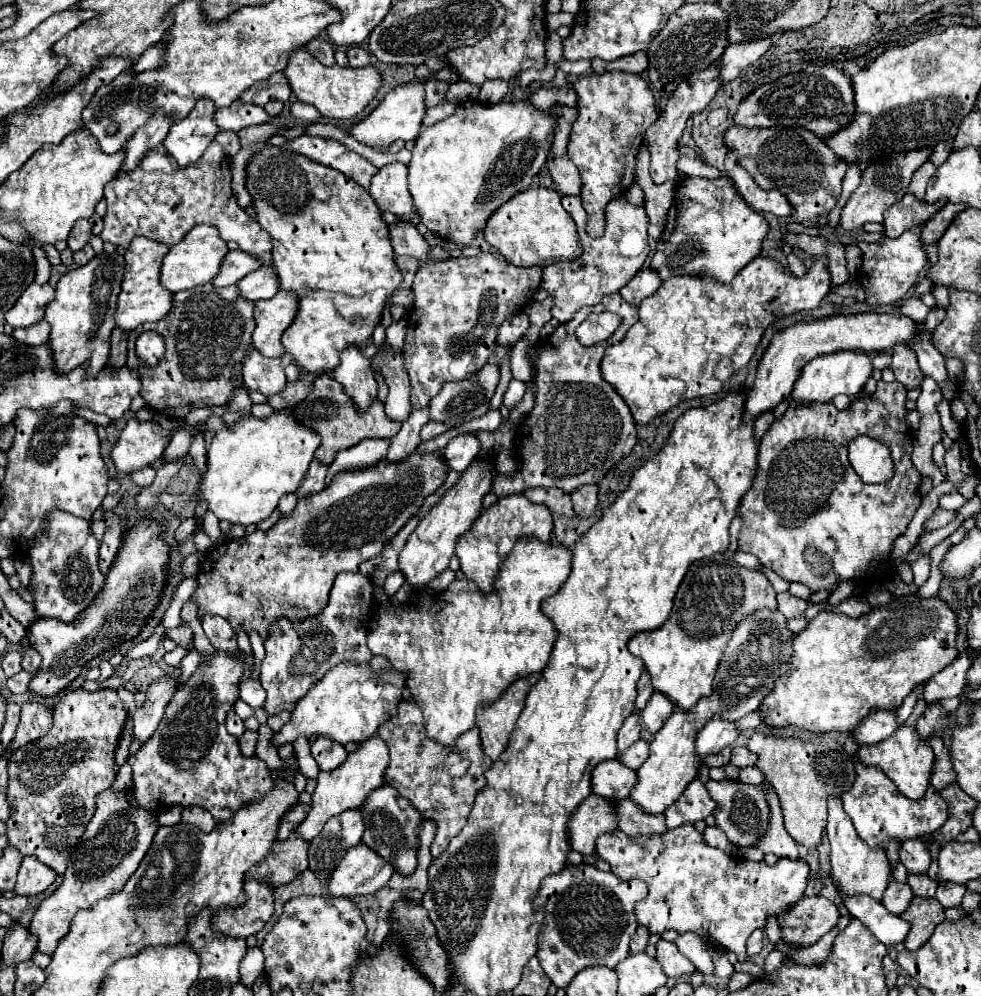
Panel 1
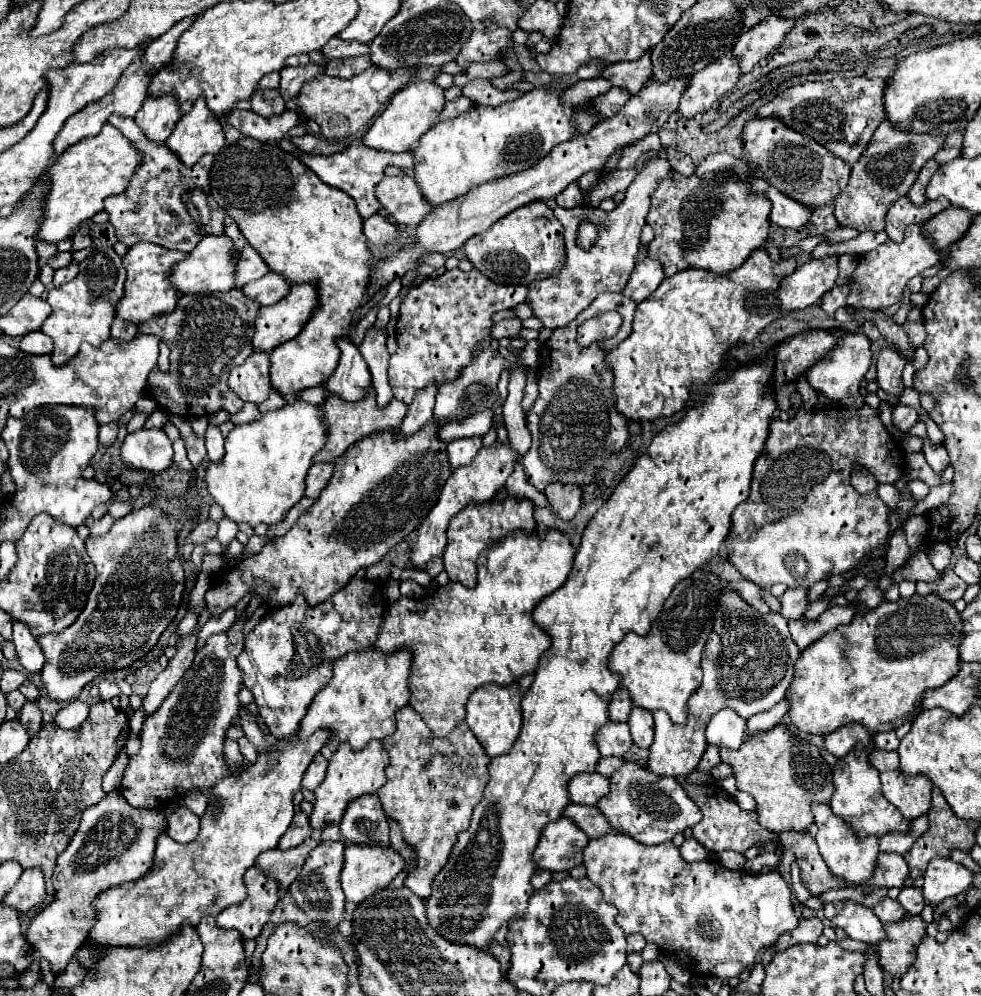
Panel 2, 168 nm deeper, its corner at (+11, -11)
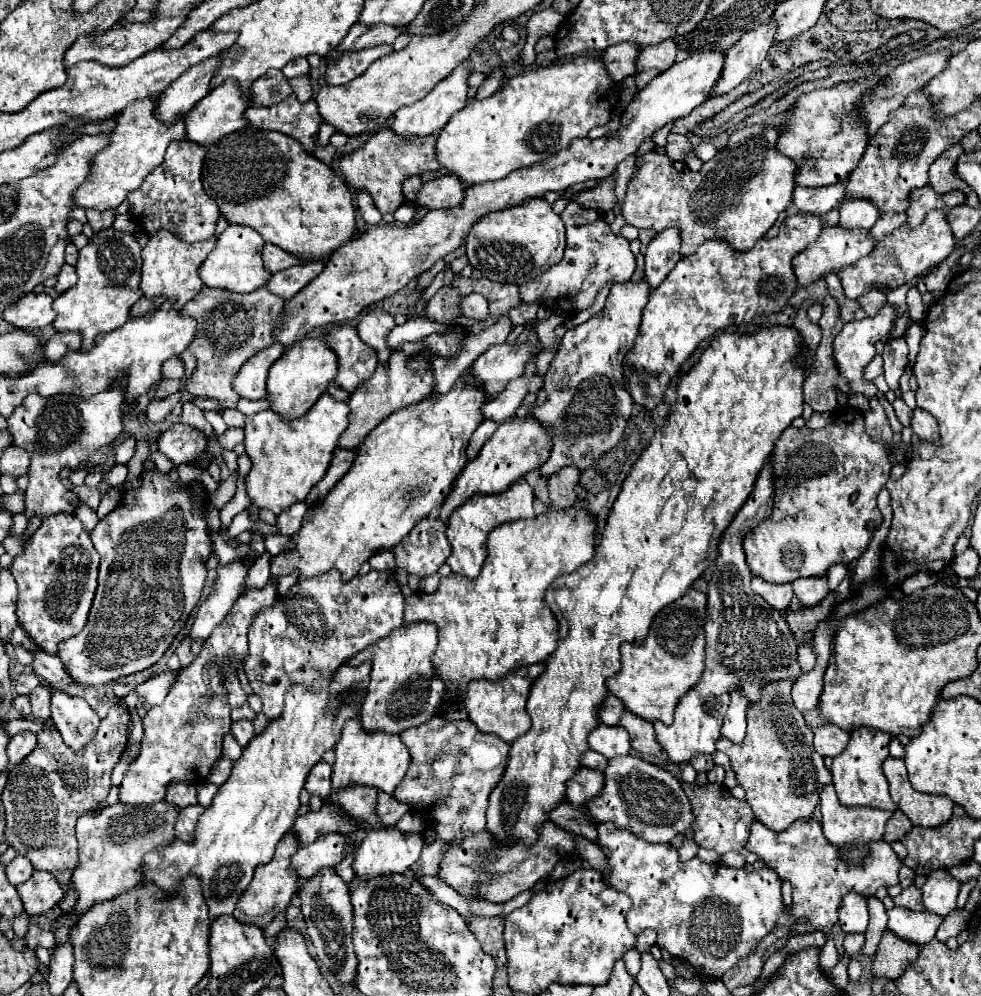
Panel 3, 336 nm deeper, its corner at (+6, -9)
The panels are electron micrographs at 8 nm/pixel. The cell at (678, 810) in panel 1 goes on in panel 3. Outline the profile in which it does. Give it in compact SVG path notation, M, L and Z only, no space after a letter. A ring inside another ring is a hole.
M632 754L612 758L604 770L602 792L586 804L596 822L614 822L646 842L670 842L676 834L686 832L694 822L694 812L680 782L664 768L648 764Z

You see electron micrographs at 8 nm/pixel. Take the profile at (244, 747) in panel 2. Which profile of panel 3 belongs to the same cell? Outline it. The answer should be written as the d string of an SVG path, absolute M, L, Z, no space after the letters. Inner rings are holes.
M238 720L232 724L232 734L238 740L238 744L242 748L248 746L248 742L254 738L254 724L252 720Z

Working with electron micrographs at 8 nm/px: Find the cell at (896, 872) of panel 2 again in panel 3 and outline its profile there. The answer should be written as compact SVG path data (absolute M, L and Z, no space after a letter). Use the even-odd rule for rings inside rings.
M814 818L794 822L784 832L772 832L764 824L754 822L752 828L750 828L750 838L748 838L746 850L758 854L760 860L764 860L768 868L776 870L780 878L786 878L786 880L792 882L792 888L794 888L794 892L792 892L792 896L794 896L794 910L792 910L792 914L798 918L798 924L802 924L800 918L810 918L810 922L808 922L810 926L796 926L794 934L830 928L838 920L838 916L836 916L838 904L840 904L840 900L848 892L856 892L856 894L862 894L862 896L874 896L878 888L896 886L898 884L898 870L902 866L902 860L898 858L898 854L884 840L872 842L872 850L868 852L868 858L864 858L864 866L840 866L840 862L836 862L836 850L832 850L832 846L828 846L828 842L826 842L826 838L824 838L824 834L820 830L820 822L816 822Z

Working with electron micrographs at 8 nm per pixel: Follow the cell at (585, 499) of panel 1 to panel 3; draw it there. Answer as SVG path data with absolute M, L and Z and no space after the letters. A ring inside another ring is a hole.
M562 468L560 472L552 474L548 478L548 492L550 492L550 502L554 508L564 510L572 508L578 502L578 480L580 480L580 470L576 468Z

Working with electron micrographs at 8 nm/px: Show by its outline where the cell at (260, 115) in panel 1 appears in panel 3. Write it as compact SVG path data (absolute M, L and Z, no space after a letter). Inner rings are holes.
M292 94L284 102L270 108L248 108L244 116L254 128L274 130L274 132L292 136L302 144L306 152L310 154L314 152L312 138L318 132L318 126L322 124L322 118L318 114L314 100L300 104L296 96Z

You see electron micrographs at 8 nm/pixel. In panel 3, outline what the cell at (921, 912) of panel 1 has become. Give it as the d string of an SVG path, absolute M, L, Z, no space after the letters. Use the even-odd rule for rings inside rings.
M884 930L882 940L878 944L876 958L872 962L874 976L884 976L888 980L900 978L904 970L914 962L920 954L920 946L914 942L906 942L904 938L898 938L892 930Z

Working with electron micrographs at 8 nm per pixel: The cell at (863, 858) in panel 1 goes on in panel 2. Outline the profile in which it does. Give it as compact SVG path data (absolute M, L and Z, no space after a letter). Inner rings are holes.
M813 804L813 814L817 826L815 840L829 870L835 876L843 878L847 884L863 884L865 880L869 880L873 876L877 854L879 854L879 838L869 836L867 840L859 840L855 832L851 832L851 826L831 812L829 804Z

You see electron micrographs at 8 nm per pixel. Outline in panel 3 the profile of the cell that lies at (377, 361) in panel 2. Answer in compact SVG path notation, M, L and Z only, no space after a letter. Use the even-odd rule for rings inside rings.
M372 310L370 314L362 316L360 324L356 326L360 340L376 350L378 362L382 366L386 366L386 362L388 362L388 358L392 354L386 338L388 338L388 334L390 334L390 330L394 326L396 326L394 318L390 314L386 314L386 312L382 312L382 310Z

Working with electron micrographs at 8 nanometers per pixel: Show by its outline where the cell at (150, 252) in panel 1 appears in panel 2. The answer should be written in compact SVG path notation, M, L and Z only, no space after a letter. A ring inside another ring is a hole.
M139 242L139 244L131 246L127 256L123 258L123 266L127 270L127 282L125 282L125 296L121 298L121 302L117 306L117 318L141 324L141 322L155 318L159 314L173 312L181 294L171 284L169 272L185 256L187 256L185 252L169 250L169 248L163 248L153 242Z

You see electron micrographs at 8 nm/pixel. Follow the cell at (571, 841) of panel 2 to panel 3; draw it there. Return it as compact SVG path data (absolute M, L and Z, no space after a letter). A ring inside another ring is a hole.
M550 820L546 822L546 826L540 828L540 836L536 844L528 850L524 846L500 848L492 842L492 836L488 832L464 834L462 844L444 852L442 880L448 886L452 886L458 894L470 896L472 892L478 892L478 894L484 894L486 900L500 904L532 888L538 880L546 878L552 872L552 868L572 852L576 852L576 836L552 824Z

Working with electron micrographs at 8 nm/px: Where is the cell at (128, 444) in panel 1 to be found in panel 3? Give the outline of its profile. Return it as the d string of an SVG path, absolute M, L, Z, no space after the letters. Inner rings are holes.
M174 424L158 438L158 452L170 458L176 466L198 458L206 450L206 438L200 430L188 424Z

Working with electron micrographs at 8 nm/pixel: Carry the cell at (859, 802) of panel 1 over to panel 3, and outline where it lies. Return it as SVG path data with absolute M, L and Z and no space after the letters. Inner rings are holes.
M856 728L850 732L850 742L842 754L834 758L832 764L832 778L838 800L848 808L878 808L896 812L898 806L892 802L888 794L888 780L882 774L882 762L888 756L888 742L890 734L874 730L874 728Z

